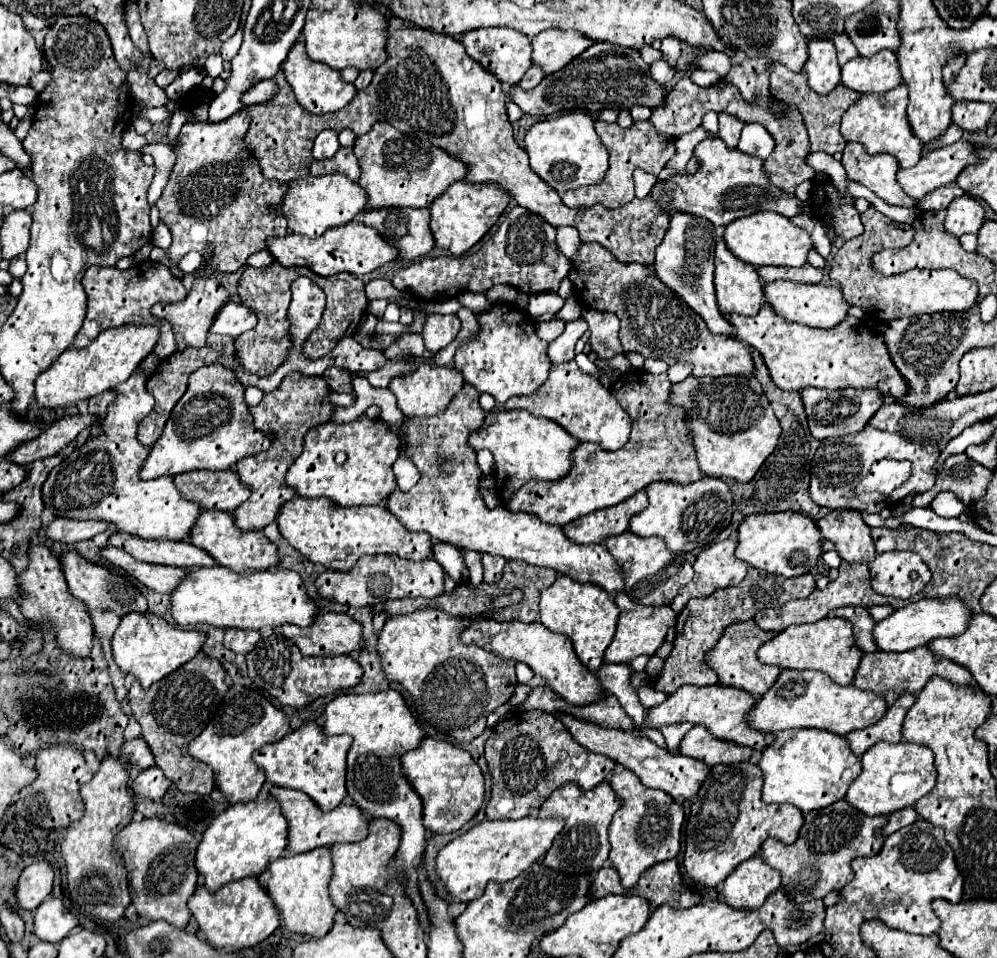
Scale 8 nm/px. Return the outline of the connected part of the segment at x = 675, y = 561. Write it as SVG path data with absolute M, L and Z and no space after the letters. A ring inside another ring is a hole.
M623 532L619 536L611 536L605 540L607 550L619 564L625 576L625 594L645 606L669 606L673 598L679 594L683 586L687 586L693 580L693 564L687 560L685 554L671 554L665 548L665 542L661 538L641 538L633 532ZM657 576L659 578L649 578Z

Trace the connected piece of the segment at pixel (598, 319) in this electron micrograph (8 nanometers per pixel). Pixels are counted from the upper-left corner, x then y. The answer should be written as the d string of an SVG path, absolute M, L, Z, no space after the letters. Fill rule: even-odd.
M583 308L583 318L589 324L589 344L601 360L607 360L615 354L621 354L619 342L619 318L611 312L599 312L593 308Z

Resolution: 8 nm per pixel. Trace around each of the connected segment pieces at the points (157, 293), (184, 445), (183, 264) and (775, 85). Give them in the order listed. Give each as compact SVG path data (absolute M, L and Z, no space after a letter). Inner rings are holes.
M145 260L137 262L129 270L117 270L113 266L91 266L83 276L83 288L87 292L87 316L73 340L73 348L83 348L91 344L99 332L109 328L117 328L123 324L151 324L159 328L159 340L153 352L157 352L157 356L161 358L167 358L175 352L173 330L169 328L169 324L165 324L165 320L157 320L149 312L149 308L157 302L179 302L187 296L183 282L177 276L173 276L165 264L151 264L149 260Z
M211 364L193 372L187 392L175 404L163 434L151 446L149 456L139 470L139 478L151 480L191 470L229 470L237 464L237 460L267 450L271 440L253 428L243 392L245 388L233 380L233 372L229 372L229 368Z
M189 252L189 254L185 254L185 256L177 262L177 268L179 268L183 274L191 274L191 272L195 272L199 266L201 266L201 254L199 254L199 252Z
M775 64L771 68L771 92L775 98L783 100L785 104L791 104L795 106L801 116L803 116L803 122L805 122L805 128L807 128L807 134L809 134L809 142L811 142L811 150L823 150L827 154L835 154L835 152L841 152L847 142L843 140L841 132L839 132L839 122L841 122L841 116L843 112L859 98L857 92L849 90L847 86L839 84L829 96L819 96L817 92L813 92L807 84L807 76L805 72L789 72L785 66L781 64Z

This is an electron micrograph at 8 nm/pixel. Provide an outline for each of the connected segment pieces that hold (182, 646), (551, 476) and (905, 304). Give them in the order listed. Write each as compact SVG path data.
M129 612L121 618L121 624L113 634L113 658L121 672L135 676L143 688L149 688L153 682L161 680L169 672L177 670L181 664L185 664L189 658L193 658L201 650L203 642L205 634L169 626L163 618L149 612Z
M491 410L481 428L469 434L473 450L491 450L495 458L495 482L501 498L511 496L527 480L557 480L569 472L569 448L579 442L569 436L559 424L547 418L535 418L525 410Z
M869 206L861 214L861 222L865 232L859 238L845 242L837 256L831 262L831 280L841 284L843 298L849 304L859 306L863 312L873 316L879 322L901 318L901 316L919 316L933 312L953 312L953 310L969 310L977 298L975 280L963 278L953 270L907 270L903 274L883 276L873 268L873 254L883 248L903 248L913 240L913 228L907 224L897 224L891 218L883 216L875 206Z

